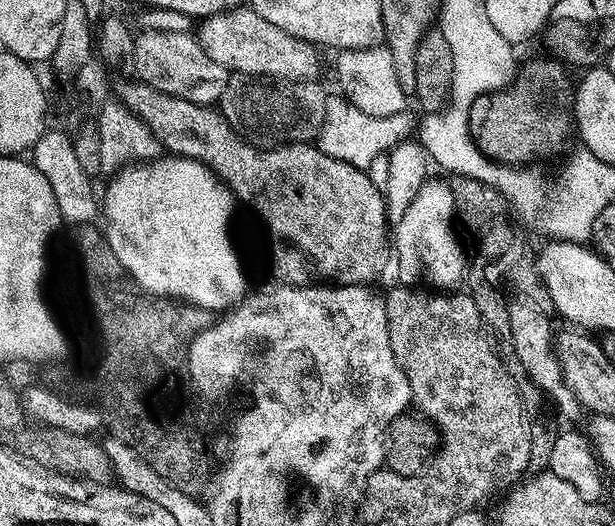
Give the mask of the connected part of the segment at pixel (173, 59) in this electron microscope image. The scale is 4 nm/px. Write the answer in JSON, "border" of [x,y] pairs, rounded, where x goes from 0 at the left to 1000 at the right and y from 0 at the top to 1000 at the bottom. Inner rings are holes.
{"border":[[[262,57],[223,63],[215,122],[220,146],[226,154],[257,167],[257,175],[270,175],[276,183],[309,190],[324,202],[345,202],[356,196],[374,146],[374,135],[361,122],[341,114],[341,106],[335,106],[324,70],[311,63],[263,61]]]}

